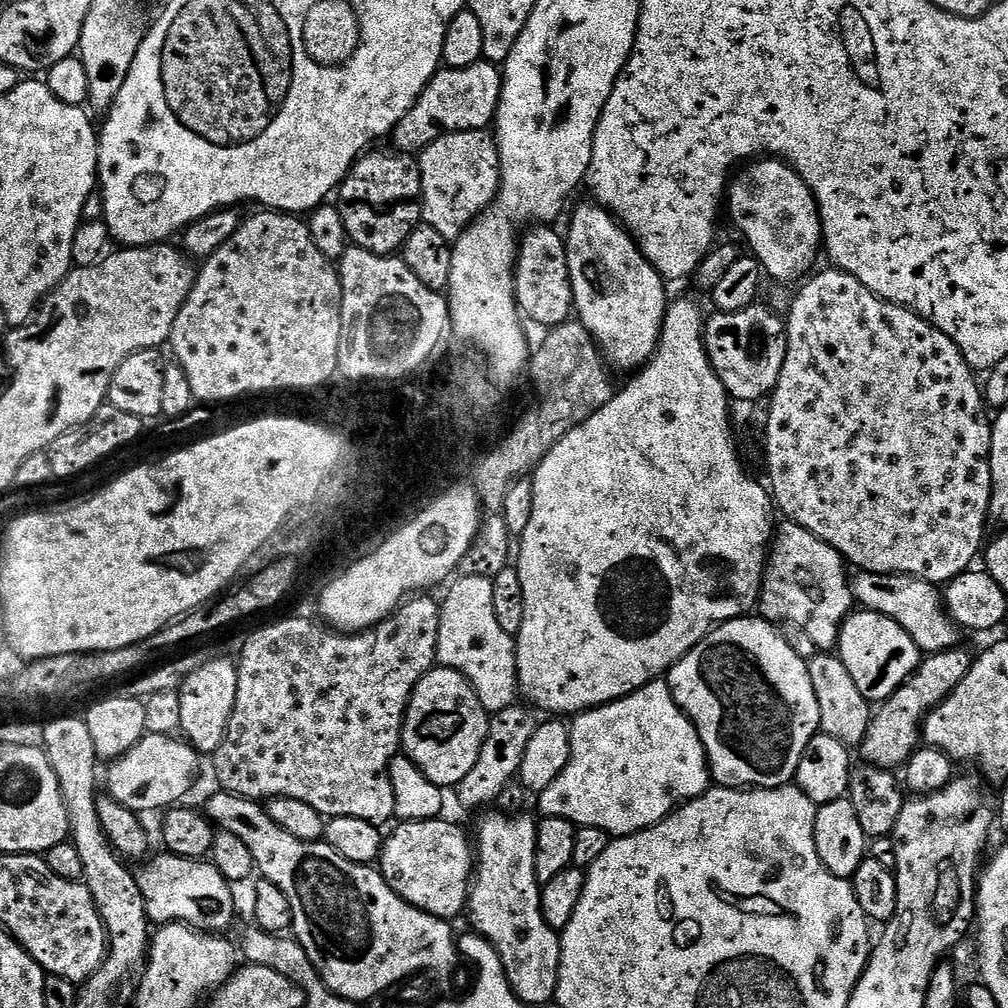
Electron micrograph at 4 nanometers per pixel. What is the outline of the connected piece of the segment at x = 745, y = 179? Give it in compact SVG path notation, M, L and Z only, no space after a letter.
M760 158L741 167L727 189L726 208L732 211L732 220L737 230L746 238L749 251L759 261L767 277L769 275L778 282L799 281L817 267L816 258L818 254L821 255L824 235L820 208L816 205L814 194L791 164L780 158Z

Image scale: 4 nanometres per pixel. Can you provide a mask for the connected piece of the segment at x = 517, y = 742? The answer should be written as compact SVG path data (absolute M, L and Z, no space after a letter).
M515 704L506 710L498 711L489 719L486 742L483 743L479 758L474 767L456 787L459 802L466 808L493 805L507 784L515 779L521 766L522 754L536 729L535 713L524 704Z

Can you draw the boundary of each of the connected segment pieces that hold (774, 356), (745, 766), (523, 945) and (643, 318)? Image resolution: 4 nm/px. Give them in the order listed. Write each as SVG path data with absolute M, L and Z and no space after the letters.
M763 302L751 304L746 310L716 312L707 317L704 325L704 345L718 374L722 386L733 401L753 402L771 397L782 366L786 362L788 329L776 312L771 312Z
M756 614L740 616L737 620L726 620L723 624L712 629L703 640L689 650L679 662L673 664L666 673L668 689L674 694L674 702L685 714L692 719L692 724L698 730L698 738L702 738L702 746L708 755L708 771L711 779L717 785L726 788L782 788L791 785L796 778L798 762L802 762L802 754L810 742L818 734L820 715L818 714L818 698L814 694L814 682L810 682L808 661L798 658L790 645L786 643L783 631L771 620L765 620Z
M492 810L474 832L474 875L468 894L467 915L472 915L472 924L477 933L489 937L496 947L496 953L504 963L504 973L522 1002L530 1006L552 1004L556 987L560 981L560 932L546 922L540 905L540 880L534 870L536 849L537 817L525 814L509 814L507 811Z
M595 202L580 204L573 210L572 221L568 224L568 232L566 231L566 243L568 245L568 269L570 270L570 282L572 283L572 303L575 315L580 323L584 324L588 333L596 339L601 352L604 353L608 362L615 369L632 368L631 370L639 370L645 367L655 354L656 348L660 345L660 331L664 325L664 313L670 303L670 296L664 293L664 287L666 287L664 277L660 276L656 267L640 253L640 246L636 243L632 233L607 208L602 208Z

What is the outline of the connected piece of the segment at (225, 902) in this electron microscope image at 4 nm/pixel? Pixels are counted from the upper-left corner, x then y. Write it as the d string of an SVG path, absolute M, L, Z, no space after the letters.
M153 855L147 861L149 864L136 872L136 881L146 902L149 921L156 926L189 924L202 932L227 933L227 928L236 916L236 900L232 897L233 885L230 881L211 862L203 859L191 860L185 856L163 855Z

